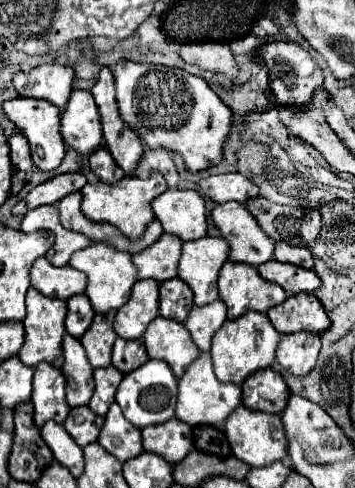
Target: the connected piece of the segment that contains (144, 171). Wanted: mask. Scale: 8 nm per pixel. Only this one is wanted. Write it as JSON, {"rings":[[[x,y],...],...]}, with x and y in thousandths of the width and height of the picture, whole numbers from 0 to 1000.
{"rings":[[[442,305],[442,309],[408,309],[403,314],[403,326],[397,326],[380,359],[414,367],[414,363],[425,363],[425,350],[459,355],[459,363],[470,367],[470,383],[476,387],[499,383],[504,359],[499,359],[499,346],[493,346],[493,334],[487,334],[476,309]]]}

